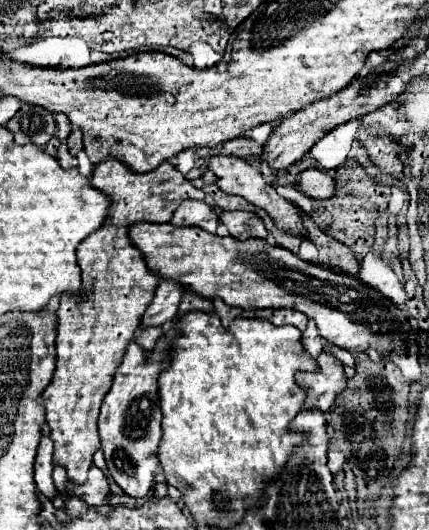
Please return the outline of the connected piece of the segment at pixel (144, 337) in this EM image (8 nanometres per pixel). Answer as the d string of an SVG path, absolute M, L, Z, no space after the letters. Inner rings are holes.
M158 326L158 328L146 328L146 330L140 330L138 336L136 336L136 344L140 344L142 350L148 350L152 352L154 346L156 346L156 340L164 334L164 326Z

